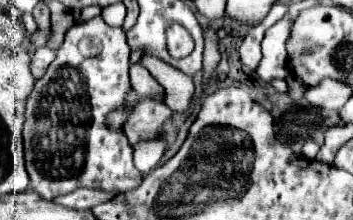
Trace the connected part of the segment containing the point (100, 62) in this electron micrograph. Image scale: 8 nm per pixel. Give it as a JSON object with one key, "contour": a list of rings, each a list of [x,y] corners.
{"contour":[[[102,16],[74,24],[60,46],[56,60],[48,66],[46,74],[36,80],[34,90],[26,104],[24,122],[24,150],[26,170],[30,176],[30,188],[44,200],[70,194],[76,188],[98,188],[106,192],[128,192],[142,182],[140,170],[132,162],[132,148],[122,132],[112,132],[108,114],[114,110],[126,110],[126,96],[130,94],[128,80],[128,52],[126,32],[120,26],[110,26]]]}

